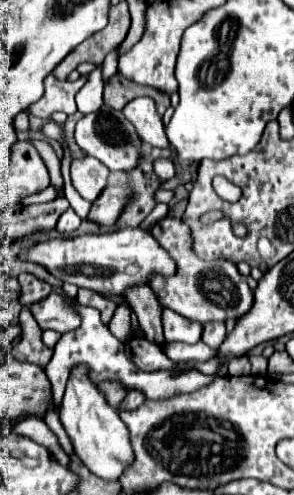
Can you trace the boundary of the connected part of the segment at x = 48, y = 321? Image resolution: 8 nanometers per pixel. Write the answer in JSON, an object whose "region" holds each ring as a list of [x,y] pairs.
{"region":[[[52,292],[46,300],[32,304],[30,310],[42,330],[56,330],[64,334],[80,326],[80,314],[76,314],[72,304],[56,292]]]}

